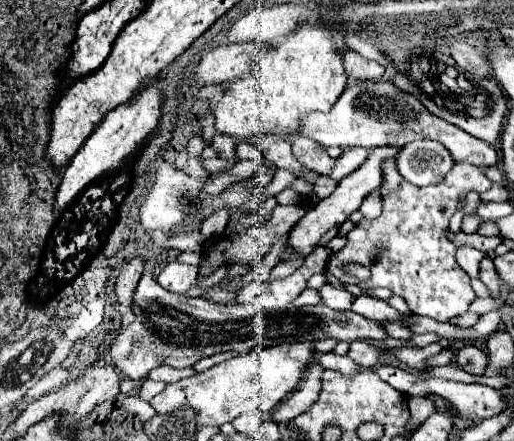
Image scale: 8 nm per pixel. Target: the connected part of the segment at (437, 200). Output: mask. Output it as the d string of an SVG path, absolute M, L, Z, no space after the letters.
M455 163L447 179L439 185L429 185L429 187L417 187L411 185L409 181L403 181L395 191L381 195L383 201L383 213L377 219L361 219L349 233L347 233L347 243L341 251L331 253L327 259L327 271L337 277L341 283L351 285L355 277L347 277L341 271L343 263L363 263L365 267L371 269L371 279L369 281L357 281L361 289L373 289L373 287L387 287L393 291L393 295L399 295L407 301L411 313L415 315L427 315L435 321L449 321L457 315L463 315L469 305L475 301L475 293L471 289L471 279L469 275L457 265L455 261L455 243L447 237L449 231L449 219L457 211L461 193L483 193L491 189L491 181L483 173L481 167L475 167L471 163Z

